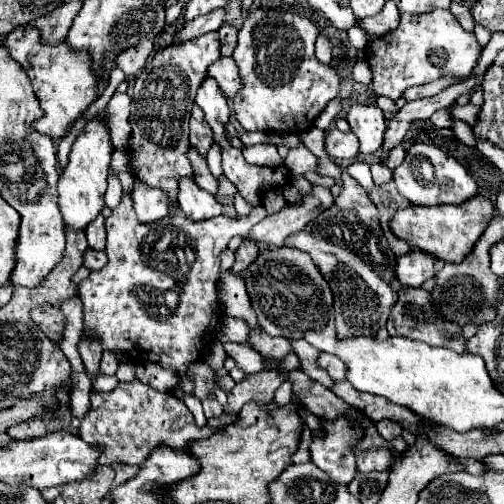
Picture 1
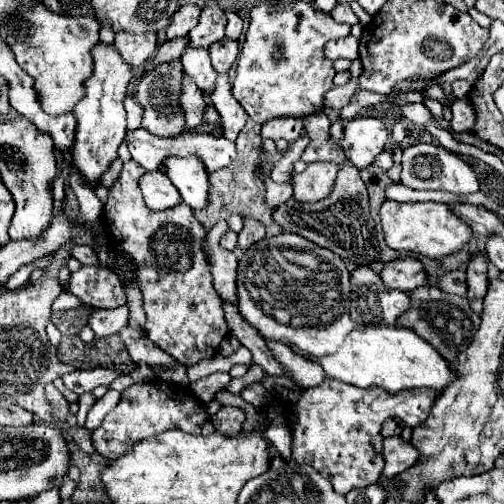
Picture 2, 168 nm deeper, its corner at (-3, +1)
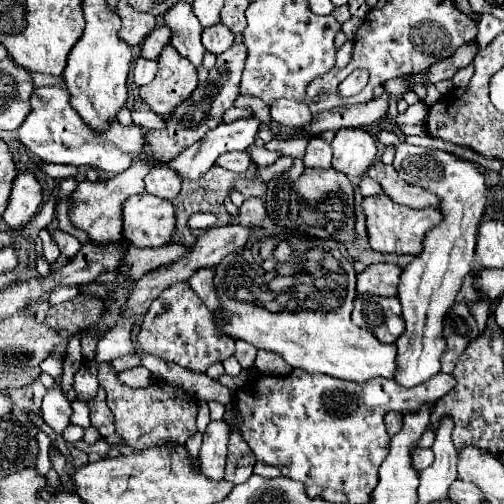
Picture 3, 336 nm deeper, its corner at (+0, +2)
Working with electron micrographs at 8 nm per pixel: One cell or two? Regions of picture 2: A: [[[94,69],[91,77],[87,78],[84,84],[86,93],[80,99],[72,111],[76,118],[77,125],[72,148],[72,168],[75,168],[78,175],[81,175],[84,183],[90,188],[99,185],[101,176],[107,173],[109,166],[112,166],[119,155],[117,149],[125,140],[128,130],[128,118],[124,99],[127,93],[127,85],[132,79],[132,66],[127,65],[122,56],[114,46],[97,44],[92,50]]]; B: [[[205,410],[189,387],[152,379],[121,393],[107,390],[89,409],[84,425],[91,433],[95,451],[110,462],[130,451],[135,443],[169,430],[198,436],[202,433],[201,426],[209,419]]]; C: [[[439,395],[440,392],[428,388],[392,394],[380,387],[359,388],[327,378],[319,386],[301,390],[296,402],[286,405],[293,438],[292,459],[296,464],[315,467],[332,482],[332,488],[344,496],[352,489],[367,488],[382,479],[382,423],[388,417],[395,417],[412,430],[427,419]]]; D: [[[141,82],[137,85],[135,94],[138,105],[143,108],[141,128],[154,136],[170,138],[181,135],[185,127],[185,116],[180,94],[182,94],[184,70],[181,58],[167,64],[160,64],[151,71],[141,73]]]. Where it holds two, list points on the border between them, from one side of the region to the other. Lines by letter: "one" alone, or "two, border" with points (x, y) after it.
A: one
B: two, border (121, 393), (115, 406), (90, 431)
C: one
D: one

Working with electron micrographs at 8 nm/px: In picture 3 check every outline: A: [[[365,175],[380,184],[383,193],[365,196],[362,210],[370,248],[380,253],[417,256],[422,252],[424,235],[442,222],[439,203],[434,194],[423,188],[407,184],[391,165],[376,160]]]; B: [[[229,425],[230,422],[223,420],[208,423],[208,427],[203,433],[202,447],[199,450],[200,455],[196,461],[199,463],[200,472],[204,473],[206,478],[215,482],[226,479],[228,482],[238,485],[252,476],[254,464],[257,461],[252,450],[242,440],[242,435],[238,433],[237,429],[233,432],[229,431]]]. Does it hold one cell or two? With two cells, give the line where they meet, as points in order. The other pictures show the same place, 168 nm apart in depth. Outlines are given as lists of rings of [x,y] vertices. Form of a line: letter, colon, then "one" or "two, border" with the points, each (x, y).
A: two, border (382, 193), (385, 193), (397, 203), (414, 208), (430, 206), (437, 209)
B: two, border (232, 432), (226, 444), (224, 478)

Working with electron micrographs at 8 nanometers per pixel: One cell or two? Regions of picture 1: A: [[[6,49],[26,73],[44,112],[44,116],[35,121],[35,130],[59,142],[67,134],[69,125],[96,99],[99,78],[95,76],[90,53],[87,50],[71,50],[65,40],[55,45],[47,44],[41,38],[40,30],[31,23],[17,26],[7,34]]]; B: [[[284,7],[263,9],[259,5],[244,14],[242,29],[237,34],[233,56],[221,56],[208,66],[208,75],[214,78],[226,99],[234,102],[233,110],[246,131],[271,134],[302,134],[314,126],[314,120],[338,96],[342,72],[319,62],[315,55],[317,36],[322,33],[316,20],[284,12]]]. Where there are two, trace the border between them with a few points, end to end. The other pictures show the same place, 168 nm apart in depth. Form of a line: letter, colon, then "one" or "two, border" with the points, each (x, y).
A: one
B: two, border (233, 56), (238, 69), (240, 87), (232, 99)

